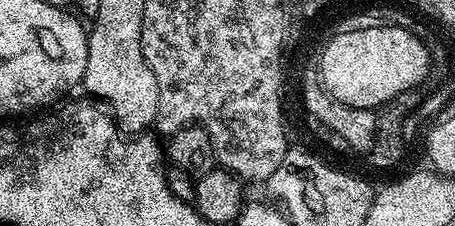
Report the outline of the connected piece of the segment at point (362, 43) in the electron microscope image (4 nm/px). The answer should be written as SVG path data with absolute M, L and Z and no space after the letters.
M363 27L356 32L338 34L324 43L319 51L318 65L321 68L324 87L334 100L359 110L376 110L399 93L419 87L427 79L430 61L422 40L401 27Z

